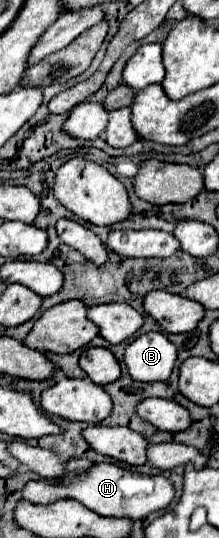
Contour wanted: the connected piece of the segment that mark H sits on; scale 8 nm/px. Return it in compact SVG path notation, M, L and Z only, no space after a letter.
M93 464L87 472L75 476L71 482L27 482L23 488L23 498L35 504L47 504L55 502L59 498L75 498L89 510L107 516L107 518L133 518L133 520L143 520L149 512L167 508L169 502L173 500L175 490L171 482L163 476L143 476L135 474L127 468L115 466L115 464Z

